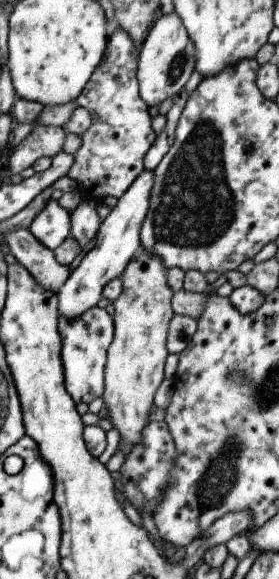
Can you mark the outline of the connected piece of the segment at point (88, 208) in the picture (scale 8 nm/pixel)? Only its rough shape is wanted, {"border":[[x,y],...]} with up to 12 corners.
{"border":[[98,199],[71,212],[71,236],[84,247],[97,236]]}

